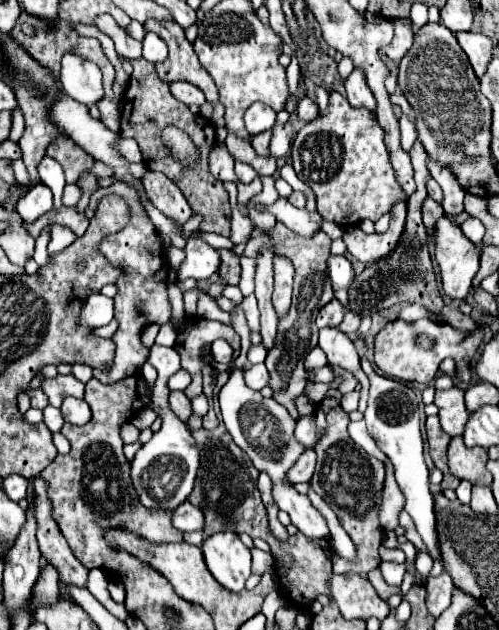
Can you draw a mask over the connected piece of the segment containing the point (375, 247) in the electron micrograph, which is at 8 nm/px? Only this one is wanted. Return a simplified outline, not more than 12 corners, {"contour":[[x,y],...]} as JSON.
{"contour":[[406,202],[391,209],[385,233],[367,235],[358,226],[342,239],[363,263],[385,259],[399,245]]}

